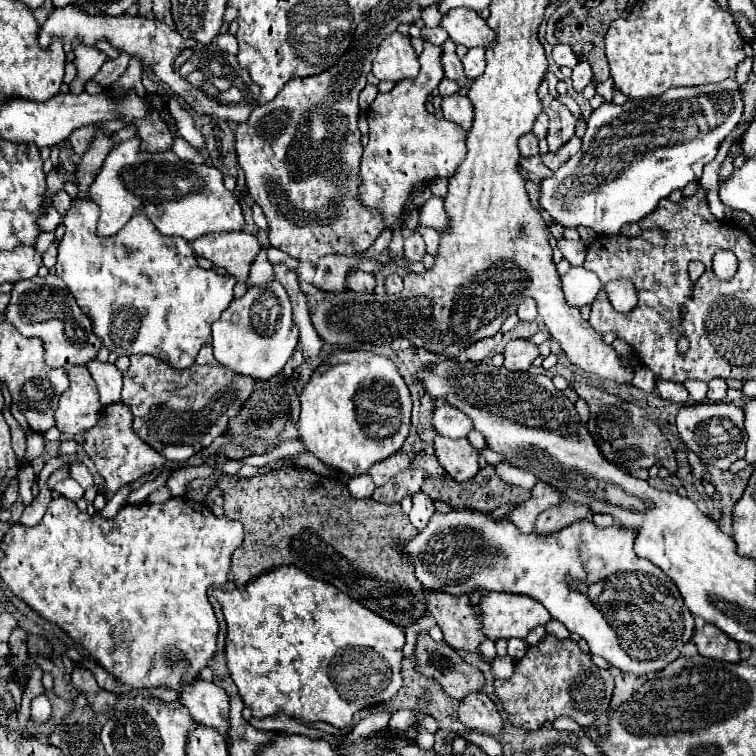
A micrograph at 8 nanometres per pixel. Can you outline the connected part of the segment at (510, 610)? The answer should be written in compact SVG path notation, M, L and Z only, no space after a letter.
M487 593L477 603L481 615L481 631L489 639L525 637L529 629L547 625L549 613L539 601L525 595Z

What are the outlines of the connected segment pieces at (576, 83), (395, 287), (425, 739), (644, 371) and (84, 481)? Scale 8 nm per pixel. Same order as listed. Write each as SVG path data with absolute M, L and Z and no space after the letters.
M579 61L575 67L573 67L573 75L571 75L571 81L573 81L573 89L577 93L581 93L585 89L585 85L589 85L593 81L593 75L591 75L591 69L585 61Z
M397 273L387 275L387 277L385 277L385 289L387 289L387 293L401 293L401 289L403 289L403 279L401 279Z
M419 727L417 733L415 733L415 741L417 741L419 747L423 747L423 749L431 749L433 743L435 743L435 737L433 737L433 733L429 733L427 729Z
M646 366L639 367L635 371L632 385L646 393L653 393L655 387L655 379L651 370L649 370Z
M75 463L73 467L71 467L71 477L77 481L77 483L81 483L81 485L87 485L87 487L93 487L95 483L93 483L93 475L89 473L89 469L83 465L83 463Z

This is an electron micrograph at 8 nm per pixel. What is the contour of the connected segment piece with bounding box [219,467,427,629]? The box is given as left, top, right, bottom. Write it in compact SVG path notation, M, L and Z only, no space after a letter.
M287 467L267 475L255 475L255 479L221 475L219 487L225 491L225 517L239 521L245 529L245 539L231 557L231 573L237 587L249 583L251 579L273 567L295 565L311 577L329 581L331 585L401 629L407 629L419 617L427 615L427 599L421 583L415 577L415 569L413 565L403 561L399 551L395 549L395 543L399 539L411 539L413 535L417 535L417 529L409 523L409 517L401 511L399 503L353 499L343 481L323 475L319 477L305 467Z

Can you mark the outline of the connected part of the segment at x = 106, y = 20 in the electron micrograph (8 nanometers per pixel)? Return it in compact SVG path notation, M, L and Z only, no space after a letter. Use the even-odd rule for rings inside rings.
M63 7L55 9L49 19L41 25L39 43L41 47L47 47L51 37L59 37L63 41L73 41L75 37L81 37L85 45L95 47L97 39L107 37L113 47L117 47L121 53L129 53L131 57L139 57L153 73L169 85L169 89L183 97L197 113L221 117L227 121L243 123L251 111L255 109L259 101L259 89L251 81L249 73L237 63L237 57L231 53L221 51L215 43L201 45L193 39L183 39L177 31L169 29L157 19L145 19L145 17L131 17L131 15L119 15L119 17L105 17L105 15L85 15L79 7ZM193 49L193 61L187 61L187 55ZM227 89L239 89L241 99L237 103L223 103L221 93Z

